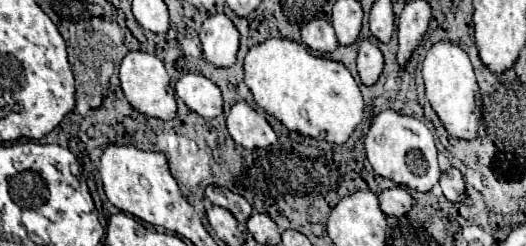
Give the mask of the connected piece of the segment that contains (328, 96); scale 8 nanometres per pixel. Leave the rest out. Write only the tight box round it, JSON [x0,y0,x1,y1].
[244,39,364,145]

